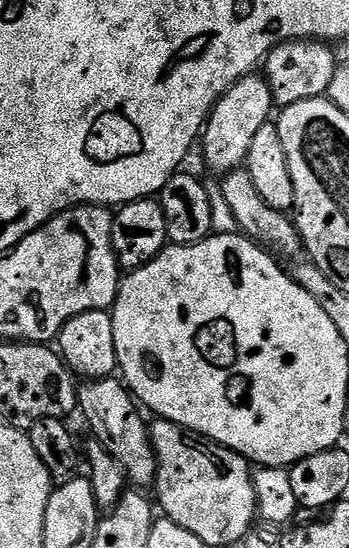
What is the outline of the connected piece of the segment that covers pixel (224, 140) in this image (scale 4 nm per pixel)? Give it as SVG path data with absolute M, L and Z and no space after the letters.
M252 73L244 79L238 79L219 98L219 104L212 109L201 136L203 159L207 162L208 169L226 173L244 166L249 149L253 146L254 135L261 130L261 125L265 125L272 118L271 107L273 108L271 87L262 74Z

